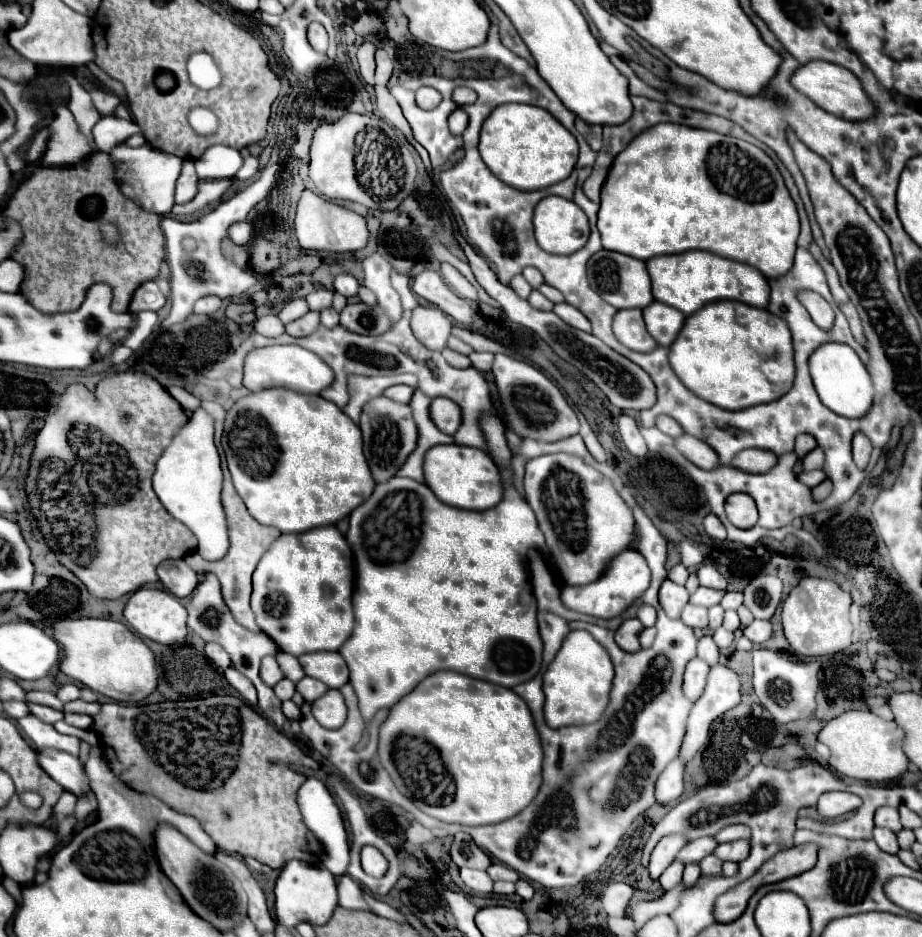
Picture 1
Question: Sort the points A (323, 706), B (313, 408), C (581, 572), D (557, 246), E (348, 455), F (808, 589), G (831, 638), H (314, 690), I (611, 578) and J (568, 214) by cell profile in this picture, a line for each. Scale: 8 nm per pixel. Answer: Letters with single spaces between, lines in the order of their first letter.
A
B E
C
D J
F G
H
I

